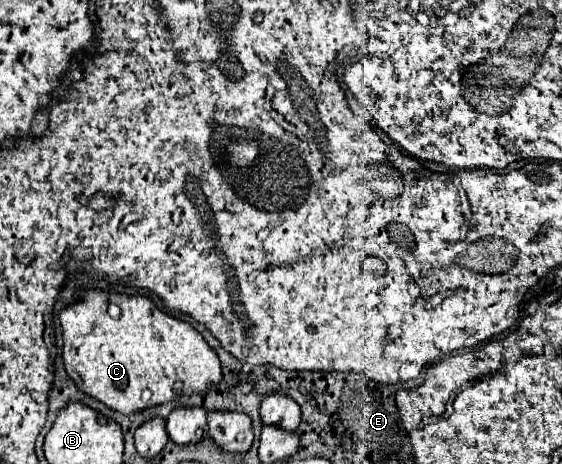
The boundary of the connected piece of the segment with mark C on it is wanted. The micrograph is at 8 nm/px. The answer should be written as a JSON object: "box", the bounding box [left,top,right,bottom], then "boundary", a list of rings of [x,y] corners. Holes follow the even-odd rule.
{"box":[59,288,221,414],"boundary":[[[99,288],[83,290],[79,298],[65,306],[59,312],[61,328],[63,328],[63,360],[65,360],[65,370],[75,384],[101,400],[105,406],[129,414],[137,412],[155,404],[169,402],[173,398],[173,384],[177,380],[183,382],[183,392],[193,394],[193,392],[205,392],[211,384],[217,384],[221,380],[221,364],[213,348],[203,340],[203,336],[183,320],[177,320],[175,316],[163,312],[153,304],[151,298],[147,296],[129,296],[129,294],[119,294],[119,292],[107,292]],[[117,304],[121,308],[121,318],[113,320],[107,314],[107,306]]]}

